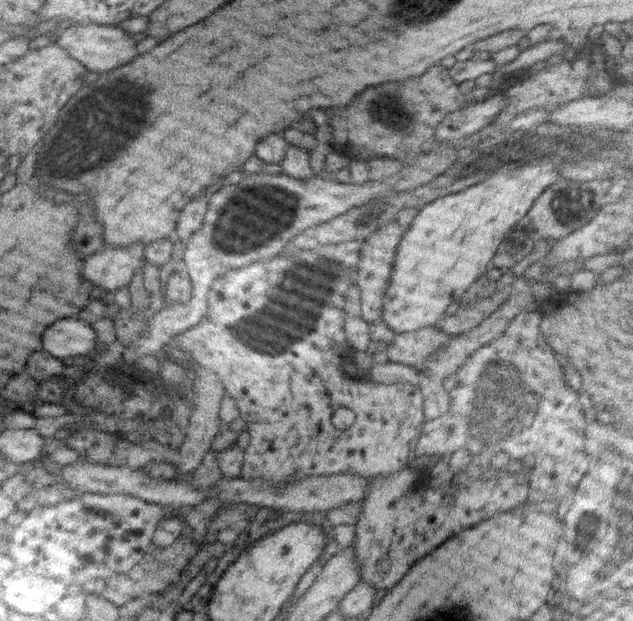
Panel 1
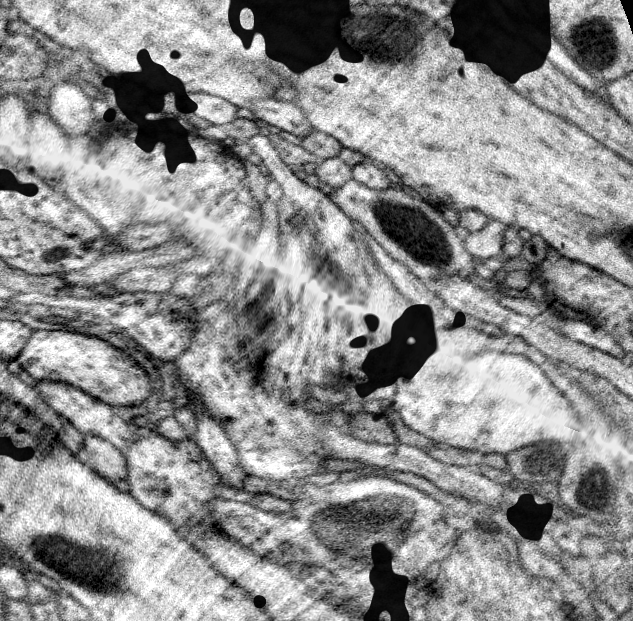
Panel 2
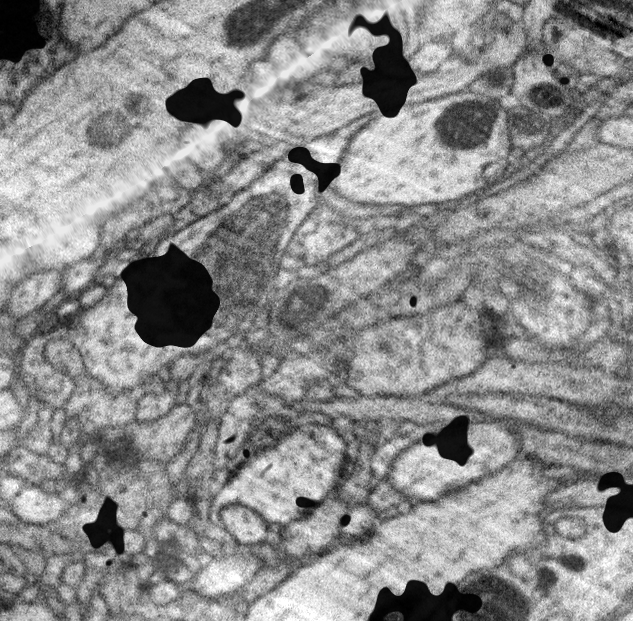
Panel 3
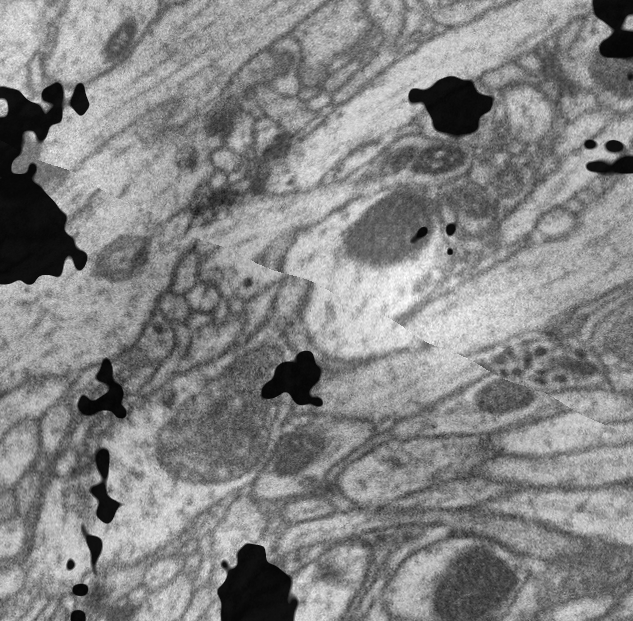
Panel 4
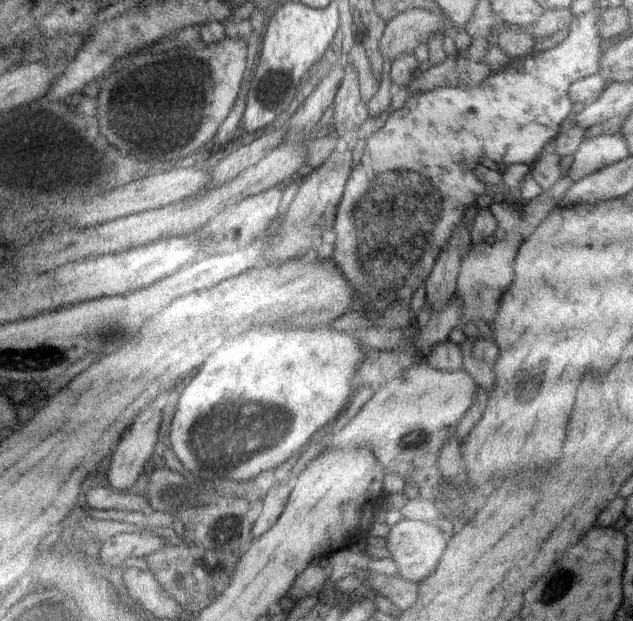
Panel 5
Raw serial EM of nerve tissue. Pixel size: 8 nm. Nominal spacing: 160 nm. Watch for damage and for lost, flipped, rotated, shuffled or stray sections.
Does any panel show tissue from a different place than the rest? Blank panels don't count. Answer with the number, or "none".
none

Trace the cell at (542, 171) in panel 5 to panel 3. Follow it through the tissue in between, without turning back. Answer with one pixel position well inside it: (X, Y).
(74, 279)

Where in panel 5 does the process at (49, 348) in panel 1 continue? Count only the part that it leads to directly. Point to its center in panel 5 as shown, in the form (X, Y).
(595, 152)

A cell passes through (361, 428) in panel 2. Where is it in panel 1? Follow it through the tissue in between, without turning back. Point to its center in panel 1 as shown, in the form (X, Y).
(410, 349)

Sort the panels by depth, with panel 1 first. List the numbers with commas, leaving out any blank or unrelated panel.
1, 2, 3, 4, 5

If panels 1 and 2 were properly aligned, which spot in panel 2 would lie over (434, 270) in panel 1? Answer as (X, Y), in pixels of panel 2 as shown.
(478, 402)

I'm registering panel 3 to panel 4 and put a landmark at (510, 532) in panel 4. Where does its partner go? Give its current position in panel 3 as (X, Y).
(492, 430)

